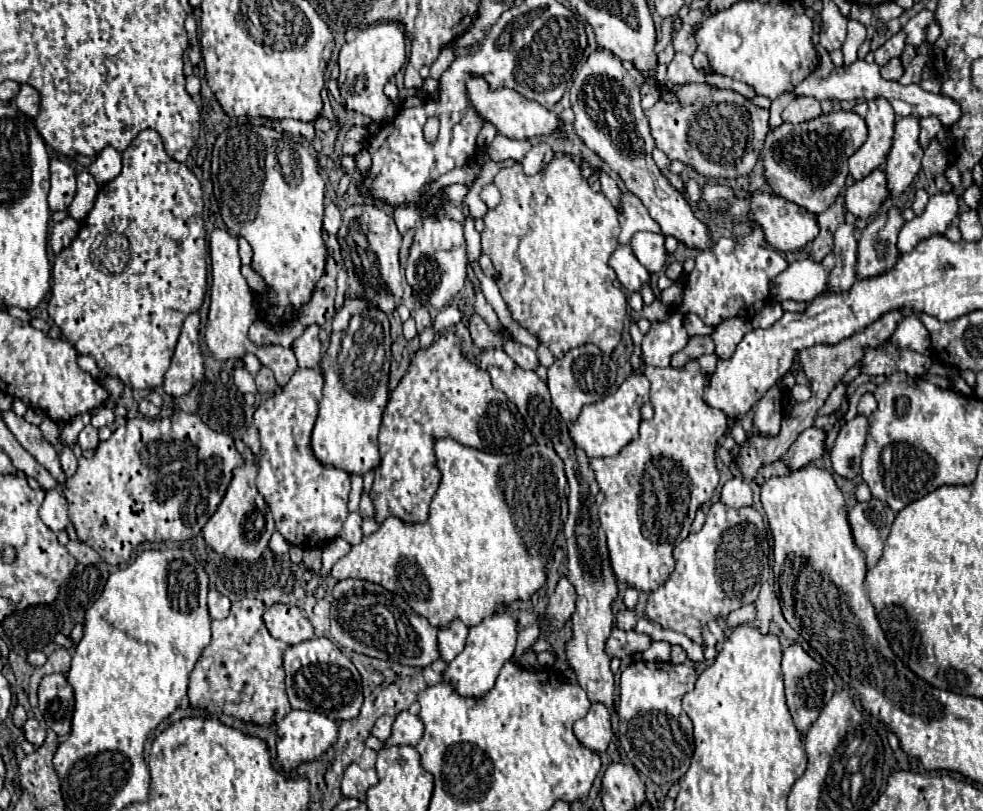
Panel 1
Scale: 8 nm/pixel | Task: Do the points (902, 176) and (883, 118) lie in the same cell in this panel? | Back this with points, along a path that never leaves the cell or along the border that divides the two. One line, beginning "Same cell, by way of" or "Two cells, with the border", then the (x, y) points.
Two cells, with the border (883, 168), (887, 160), (887, 157), (891, 152), (891, 147), (893, 146), (893, 135), (895, 134), (896, 118)

